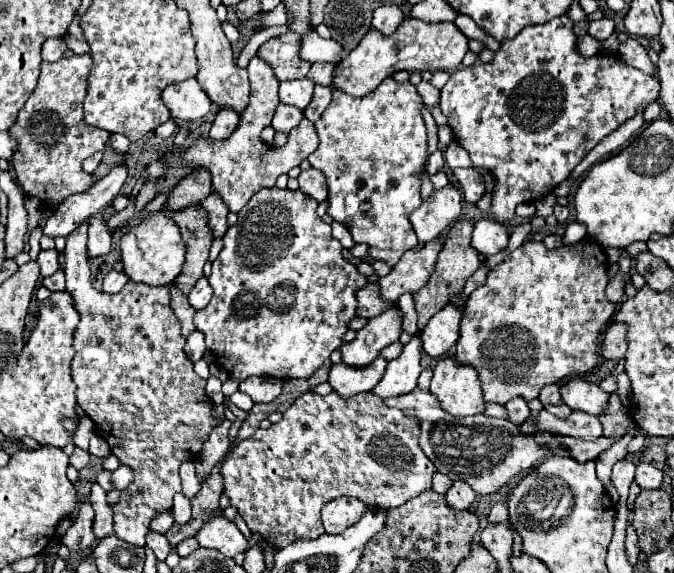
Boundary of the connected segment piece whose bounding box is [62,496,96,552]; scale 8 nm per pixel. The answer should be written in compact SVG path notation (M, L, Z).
M88 496L82 502L78 502L74 524L62 536L62 544L66 544L70 548L70 552L84 552L86 548L90 548L96 538L92 532L92 522L94 522L94 508L92 508L90 496Z

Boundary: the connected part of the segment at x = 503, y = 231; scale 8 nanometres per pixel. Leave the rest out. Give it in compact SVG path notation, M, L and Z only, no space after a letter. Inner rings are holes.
M482 218L474 224L472 244L482 256L492 256L506 248L508 244L508 228L492 218Z

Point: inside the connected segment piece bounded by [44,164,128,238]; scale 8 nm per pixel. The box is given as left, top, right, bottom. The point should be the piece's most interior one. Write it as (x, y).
(80, 207)

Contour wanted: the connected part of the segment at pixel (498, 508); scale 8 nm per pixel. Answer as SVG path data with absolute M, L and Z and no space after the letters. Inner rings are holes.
M498 502L492 506L490 514L488 514L488 524L508 524L508 510L506 510L506 502Z

